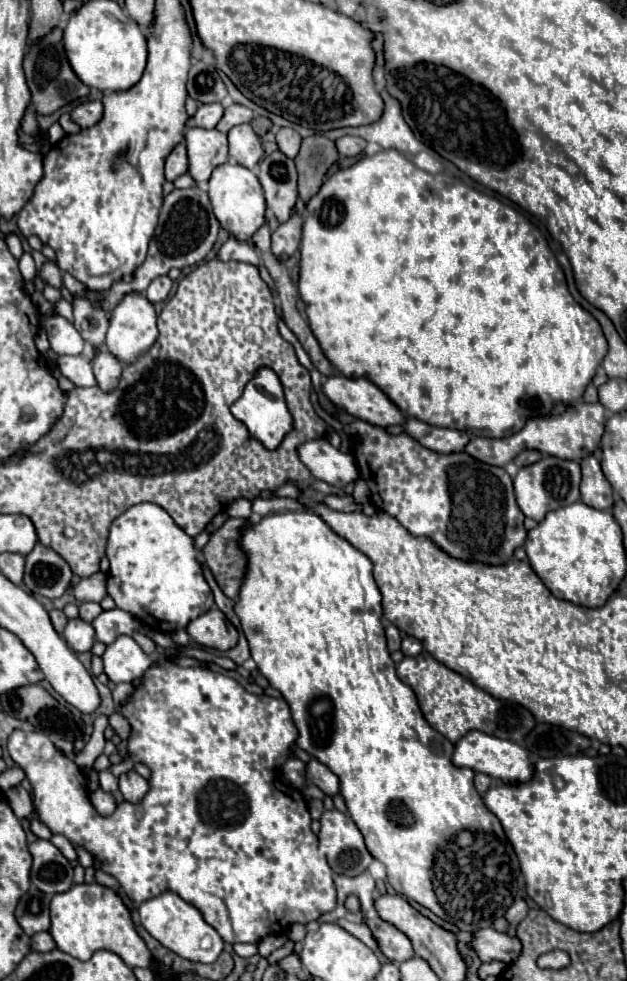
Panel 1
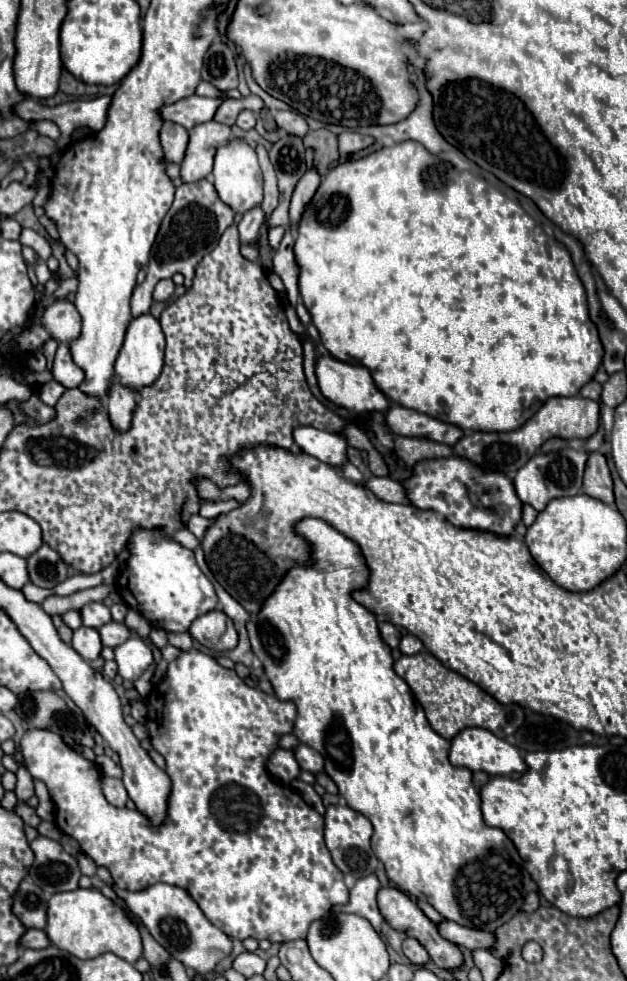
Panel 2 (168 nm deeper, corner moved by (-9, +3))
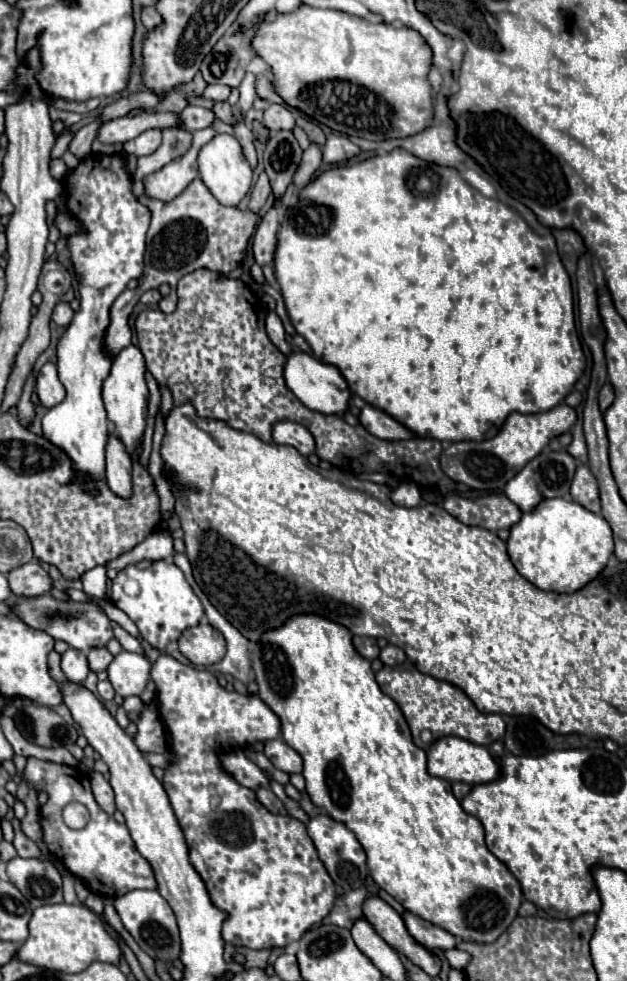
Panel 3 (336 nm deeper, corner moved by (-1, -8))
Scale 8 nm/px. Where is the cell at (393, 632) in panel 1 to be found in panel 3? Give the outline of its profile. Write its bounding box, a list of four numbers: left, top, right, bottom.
[353,637,379,661]

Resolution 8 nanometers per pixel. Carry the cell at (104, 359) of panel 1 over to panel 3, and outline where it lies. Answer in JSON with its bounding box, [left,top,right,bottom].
[107,435,131,499]

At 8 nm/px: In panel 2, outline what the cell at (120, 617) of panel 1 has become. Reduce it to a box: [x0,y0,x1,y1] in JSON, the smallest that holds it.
[99,620,131,648]

